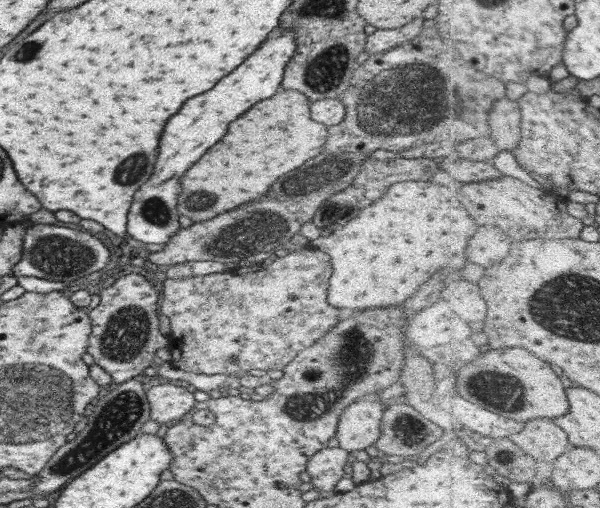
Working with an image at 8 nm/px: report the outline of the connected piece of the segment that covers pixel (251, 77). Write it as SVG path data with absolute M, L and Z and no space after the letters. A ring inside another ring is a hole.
M270 32L268 38L230 74L226 74L212 90L202 92L174 114L160 136L158 142L158 156L154 162L154 172L150 178L134 192L132 202L126 214L125 233L133 245L165 244L181 230L178 224L176 200L180 194L180 176L210 148L214 146L224 134L232 120L236 120L242 112L246 112L254 102L270 98L276 90L280 90L282 75L286 63L296 49L294 32Z

